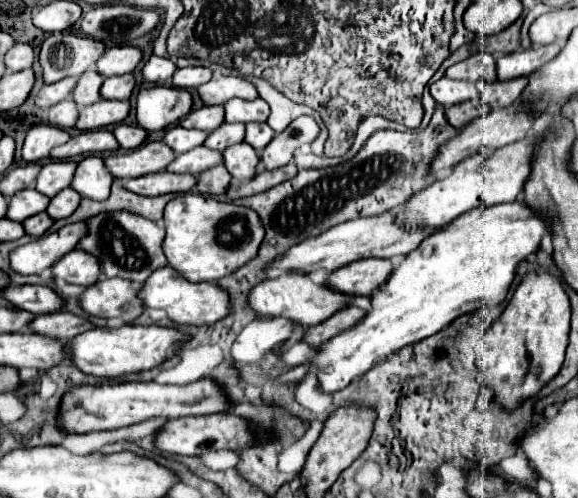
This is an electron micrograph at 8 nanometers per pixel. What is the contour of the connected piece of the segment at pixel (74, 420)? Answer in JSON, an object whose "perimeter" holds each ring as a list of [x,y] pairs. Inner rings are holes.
{"perimeter":[[[199,379],[195,383],[177,387],[177,385],[159,385],[159,383],[143,383],[143,381],[125,381],[125,383],[103,383],[103,385],[71,385],[67,393],[61,397],[59,403],[59,419],[57,427],[65,433],[89,433],[89,431],[111,431],[111,429],[121,429],[129,425],[143,423],[153,417],[185,417],[185,415],[211,415],[219,411],[227,411],[231,405],[221,393],[221,389],[211,381],[211,379]]]}

